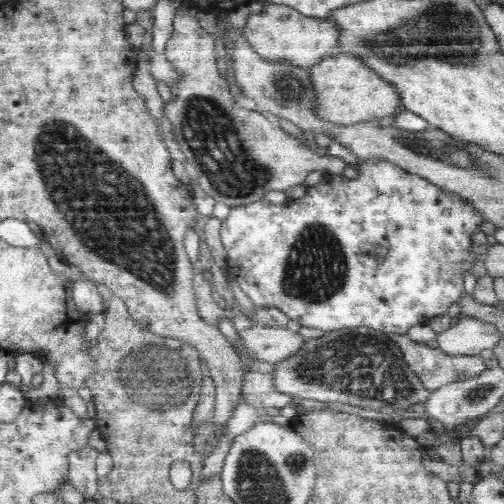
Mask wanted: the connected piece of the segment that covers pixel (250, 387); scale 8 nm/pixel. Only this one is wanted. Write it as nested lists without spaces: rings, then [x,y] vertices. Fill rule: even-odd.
[[[246,372],[243,376],[240,398],[254,407],[284,408],[291,404],[291,394],[278,391],[270,373]]]

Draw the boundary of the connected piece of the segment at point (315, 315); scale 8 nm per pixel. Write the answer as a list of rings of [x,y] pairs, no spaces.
[[[366,159],[360,161],[359,175],[350,179],[343,174],[326,174],[313,187],[307,187],[304,196],[288,200],[288,203],[270,204],[266,200],[259,200],[253,204],[232,207],[229,216],[222,221],[219,230],[221,242],[227,252],[227,272],[229,278],[234,278],[241,290],[248,296],[254,306],[276,307],[289,316],[289,320],[298,321],[301,326],[318,328],[322,331],[342,331],[342,328],[367,327],[374,331],[406,335],[410,327],[418,324],[429,324],[432,316],[447,314],[448,308],[461,299],[465,294],[464,272],[472,270],[476,258],[472,256],[472,234],[480,232],[480,224],[486,220],[475,207],[465,202],[458,193],[446,191],[426,177],[416,175],[402,169],[402,167],[382,159]]]

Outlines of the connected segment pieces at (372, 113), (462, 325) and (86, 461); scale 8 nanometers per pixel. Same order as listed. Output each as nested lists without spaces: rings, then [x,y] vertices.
[[[342,52],[340,55],[326,56],[318,64],[308,68],[310,84],[314,87],[316,96],[314,114],[318,120],[337,126],[350,126],[379,120],[384,116],[395,116],[401,111],[398,91],[356,58],[357,56]]]
[[[466,316],[435,338],[440,351],[450,356],[479,355],[487,348],[493,350],[500,339],[501,334],[492,323]]]
[[[88,446],[68,453],[69,469],[67,480],[90,500],[98,493],[99,480],[96,476],[96,458],[100,452]]]

